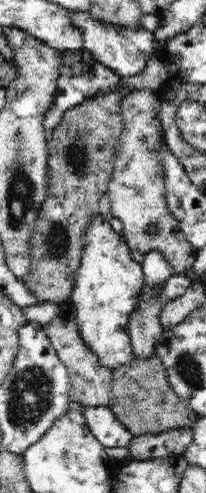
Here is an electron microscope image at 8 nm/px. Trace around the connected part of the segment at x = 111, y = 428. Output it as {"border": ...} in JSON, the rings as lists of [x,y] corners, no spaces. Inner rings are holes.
{"border":[[[108,406],[85,407],[84,414],[93,435],[109,448],[129,446],[135,438]]]}

